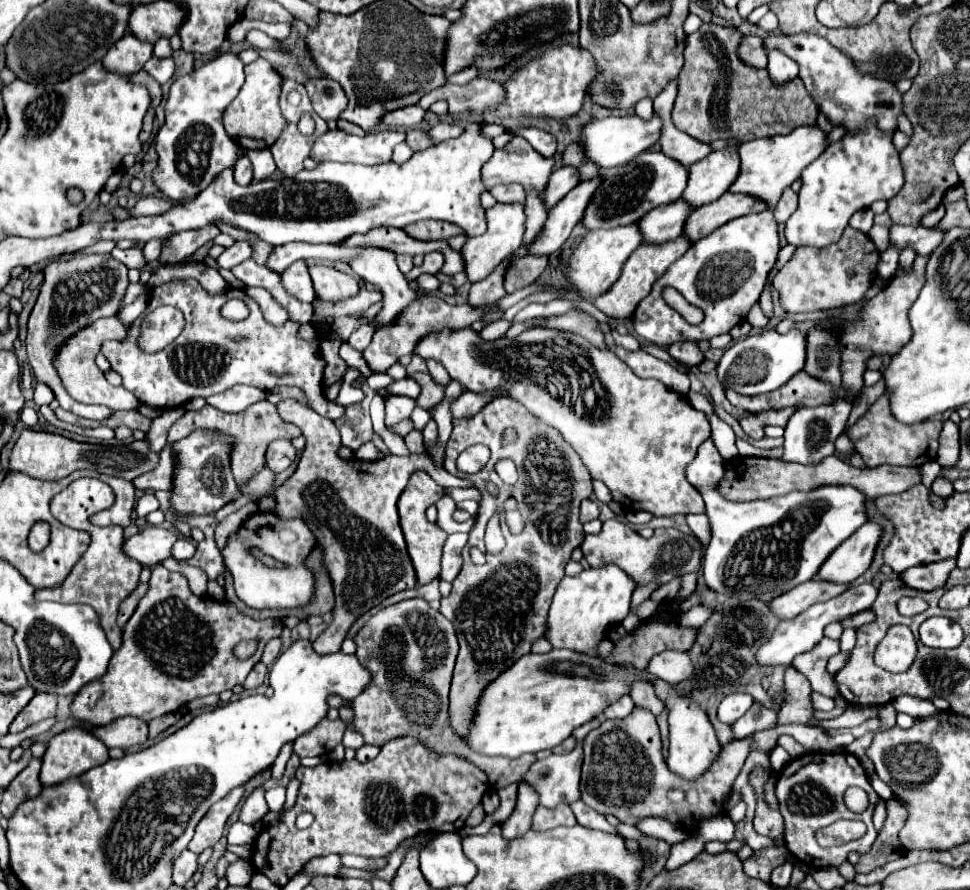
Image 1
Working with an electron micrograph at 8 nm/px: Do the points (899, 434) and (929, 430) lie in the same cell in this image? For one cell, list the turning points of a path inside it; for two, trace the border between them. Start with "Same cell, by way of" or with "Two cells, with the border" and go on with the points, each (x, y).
Same cell, by way of (919, 441)

